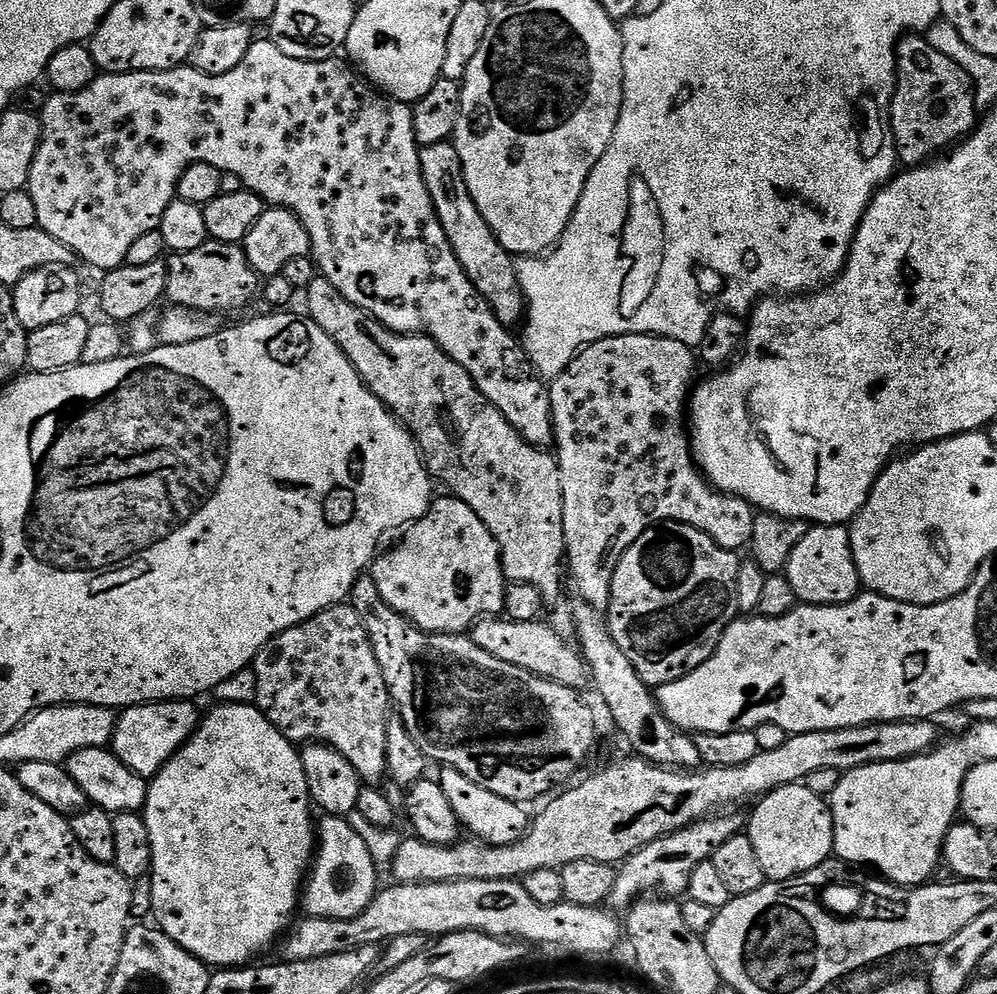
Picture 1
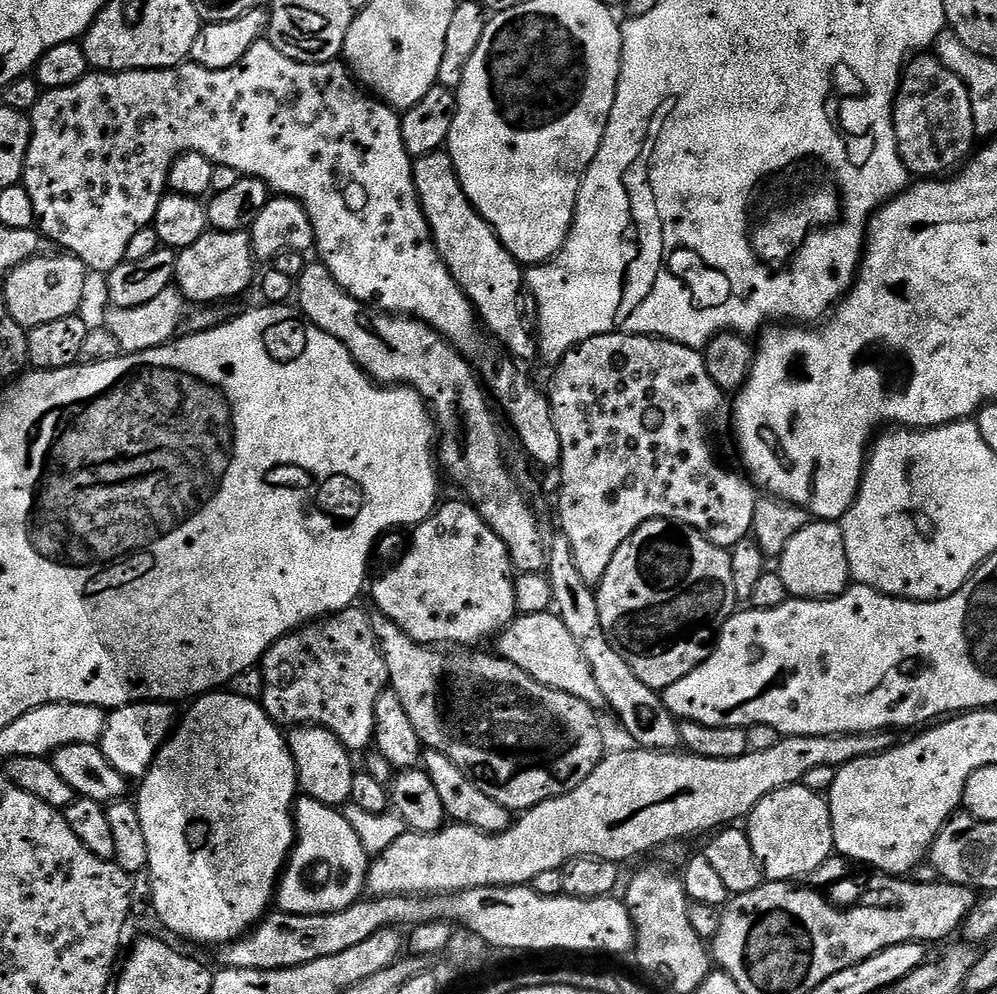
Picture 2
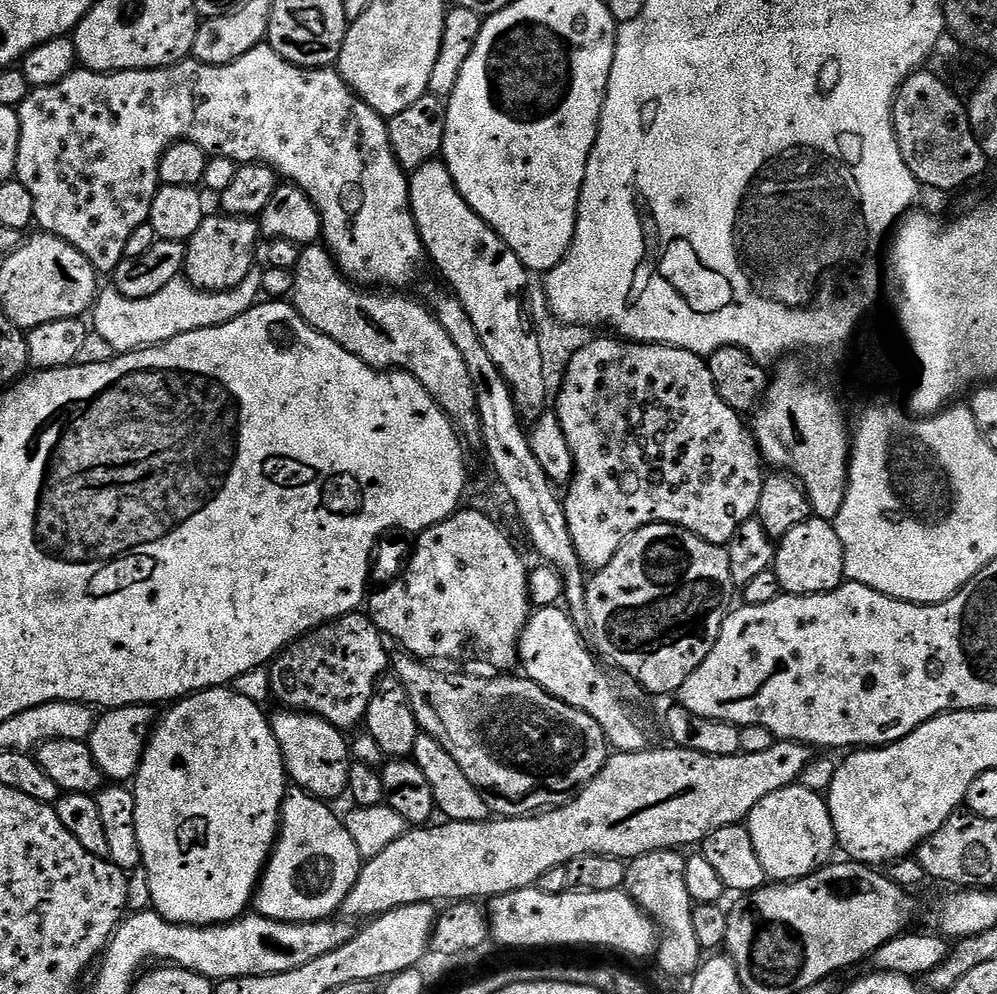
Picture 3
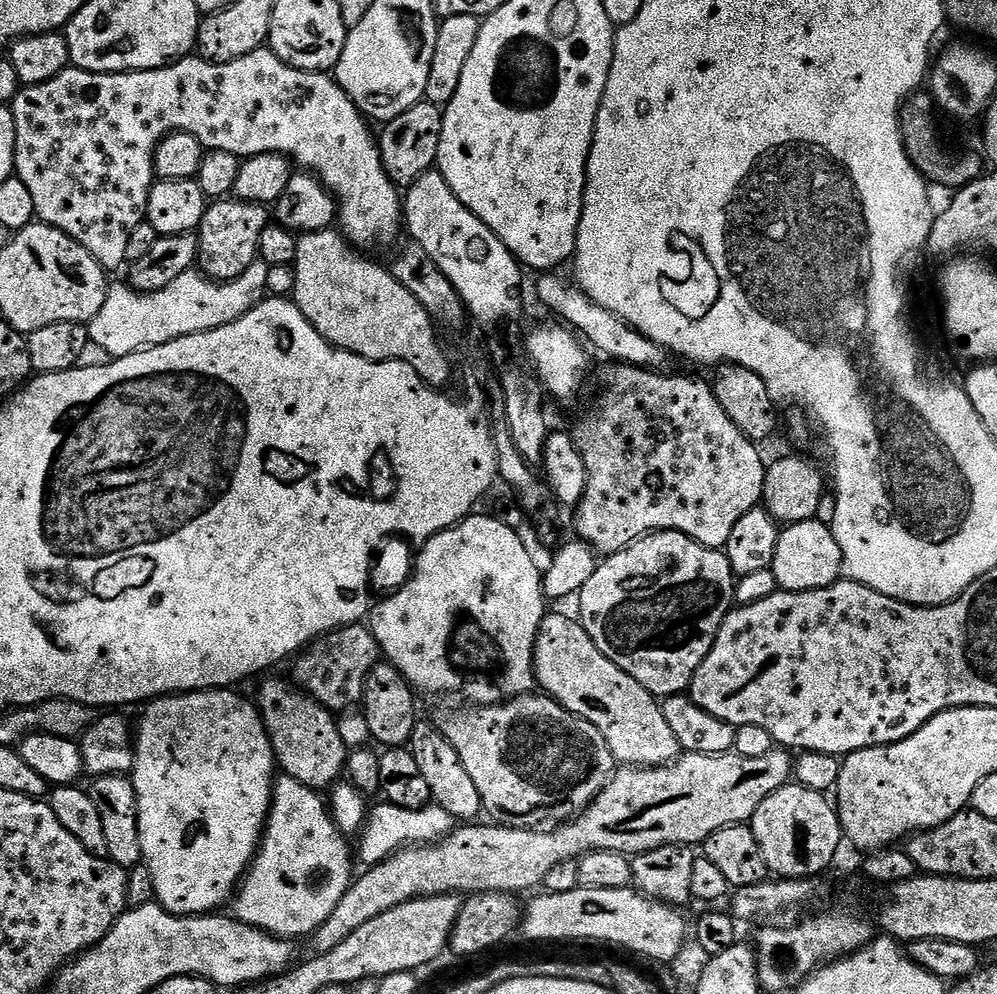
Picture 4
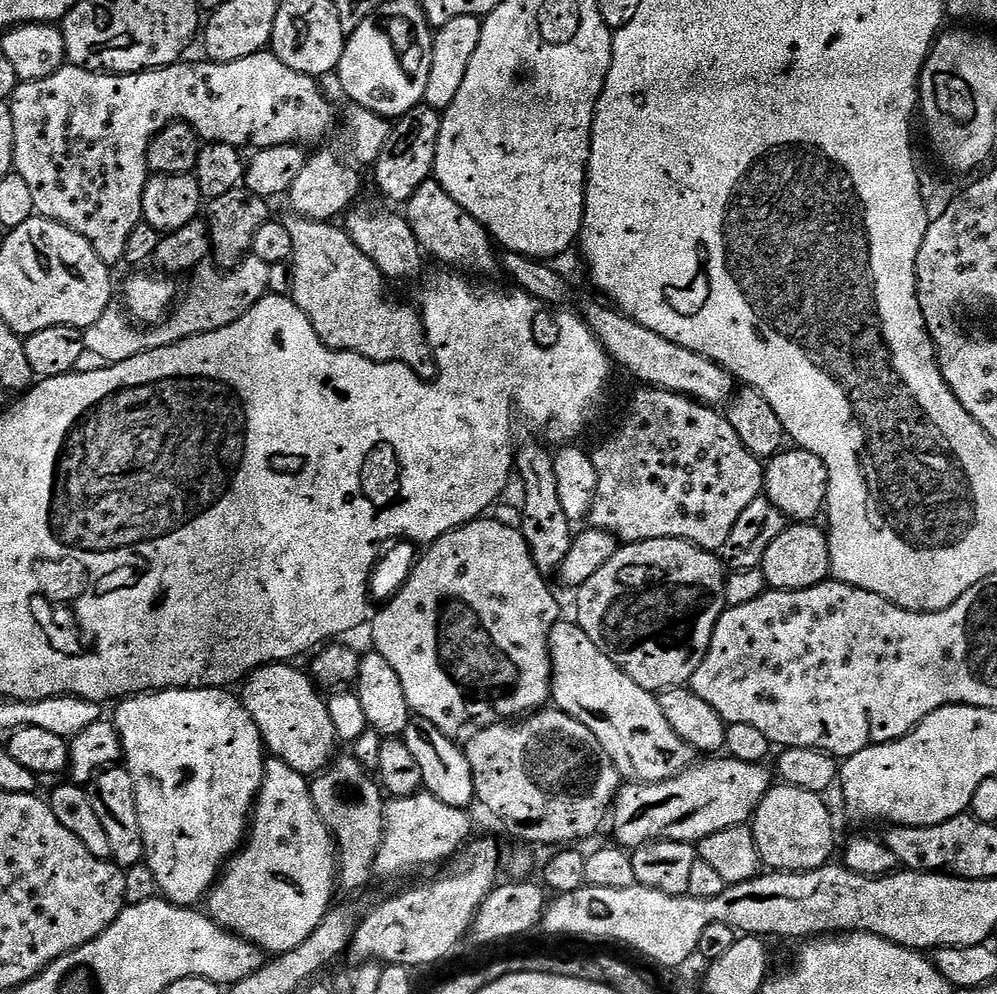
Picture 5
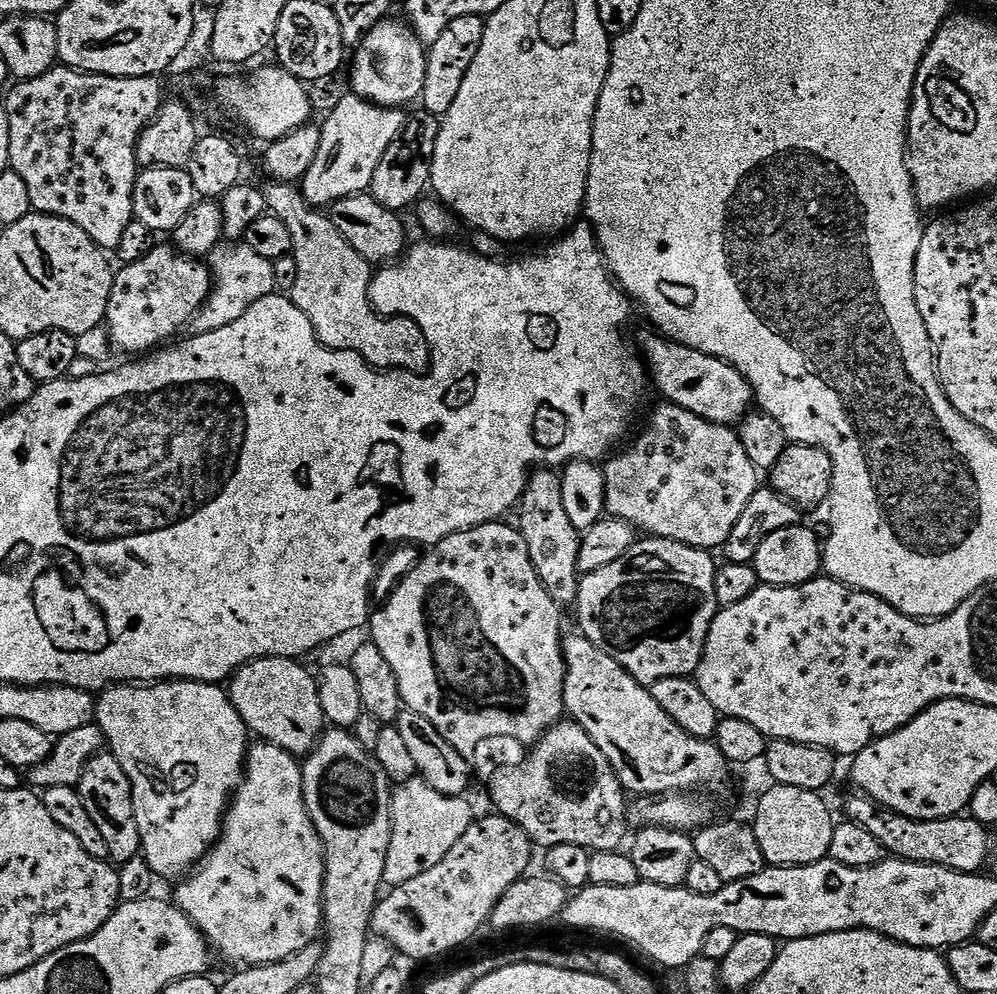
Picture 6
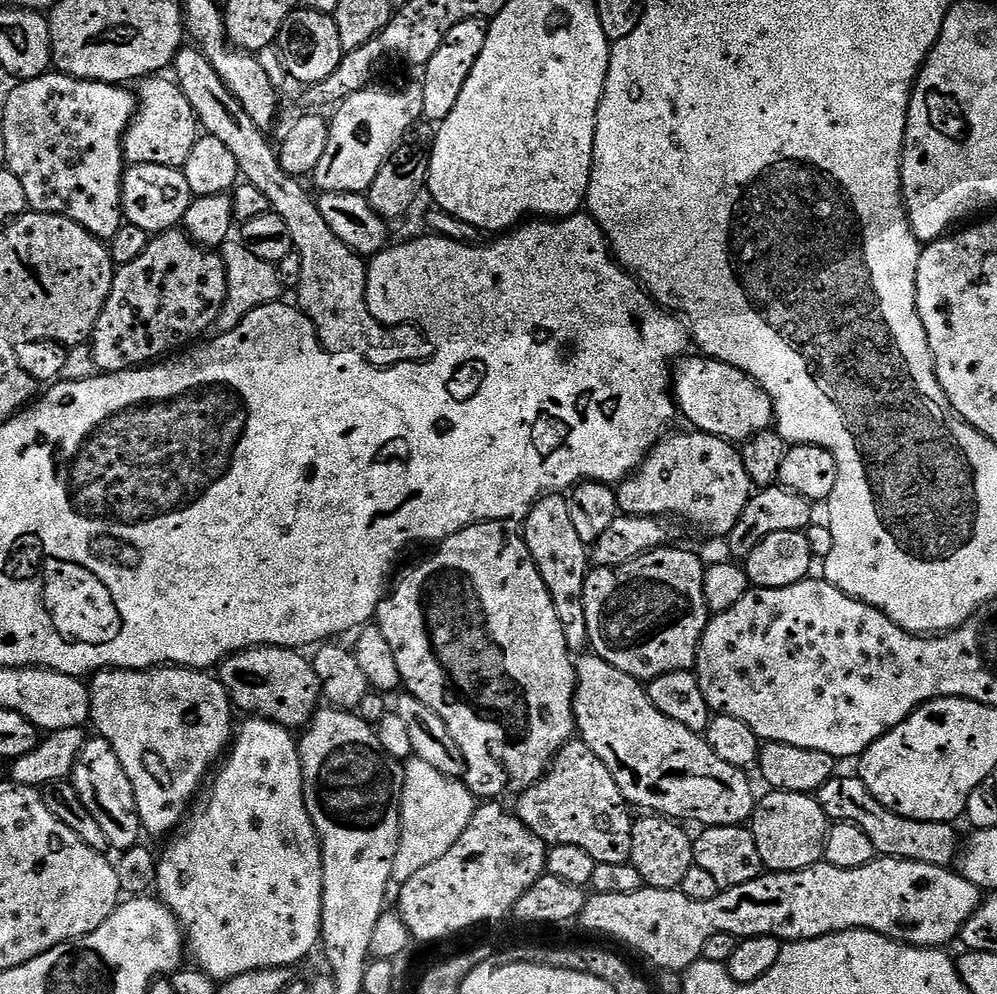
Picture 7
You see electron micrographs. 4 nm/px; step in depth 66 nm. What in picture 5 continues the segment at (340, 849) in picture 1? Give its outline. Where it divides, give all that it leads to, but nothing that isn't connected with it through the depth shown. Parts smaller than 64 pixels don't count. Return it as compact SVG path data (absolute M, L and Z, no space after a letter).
M269 759L264 766L264 781L250 817L250 831L239 852L225 863L222 875L206 897L207 915L221 924L227 932L234 932L263 948L265 953L279 954L302 946L333 907L332 895L338 892L338 857L332 831L322 822L314 806L309 777L290 770L286 762Z

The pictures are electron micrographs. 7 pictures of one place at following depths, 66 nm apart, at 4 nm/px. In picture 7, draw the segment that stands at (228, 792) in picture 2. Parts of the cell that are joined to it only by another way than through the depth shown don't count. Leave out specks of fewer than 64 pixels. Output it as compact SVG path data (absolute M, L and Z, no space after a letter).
M161 666L142 672L127 670L97 672L91 677L90 693L91 727L94 726L100 731L97 732L99 739L110 742L114 754L118 754L118 762L122 762L122 770L126 770L126 778L130 778L130 786L134 790L140 815L141 829L152 836L167 837L175 833L189 815L188 803L195 798L204 775L217 767L218 761L225 755L233 739L234 705L228 699L227 688L215 675L207 671Z

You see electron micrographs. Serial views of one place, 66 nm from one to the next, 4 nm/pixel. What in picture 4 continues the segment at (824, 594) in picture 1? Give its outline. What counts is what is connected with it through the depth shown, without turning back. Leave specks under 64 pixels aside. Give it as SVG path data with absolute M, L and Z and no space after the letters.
M819 518L789 524L778 538L771 569L776 587L781 592L809 592L828 588L842 576L842 550L838 550L838 538L834 538L831 527L823 524Z

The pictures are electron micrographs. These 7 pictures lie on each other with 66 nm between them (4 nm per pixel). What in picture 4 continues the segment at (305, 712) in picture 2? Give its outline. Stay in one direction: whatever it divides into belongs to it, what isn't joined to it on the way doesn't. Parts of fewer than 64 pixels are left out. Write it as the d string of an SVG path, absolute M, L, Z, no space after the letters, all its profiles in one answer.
M349 624L346 628L335 628L317 636L303 649L295 657L291 679L297 689L307 692L333 713L340 714L351 709L351 704L359 705L363 701L366 678L381 660L380 647L371 631L360 624Z

